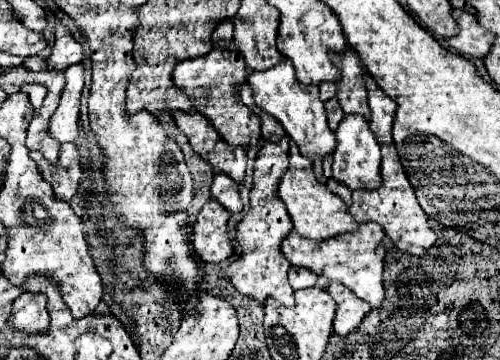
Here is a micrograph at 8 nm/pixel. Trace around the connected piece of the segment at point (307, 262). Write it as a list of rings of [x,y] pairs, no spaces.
[[[367,222],[359,224],[353,232],[333,236],[329,240],[309,240],[299,236],[295,230],[289,232],[289,236],[281,242],[283,256],[301,268],[307,268],[315,272],[317,276],[325,276],[329,280],[339,280],[343,286],[347,286],[357,298],[369,302],[373,308],[377,308],[383,302],[383,260],[385,260],[385,246],[383,246],[385,232],[379,224]]]

